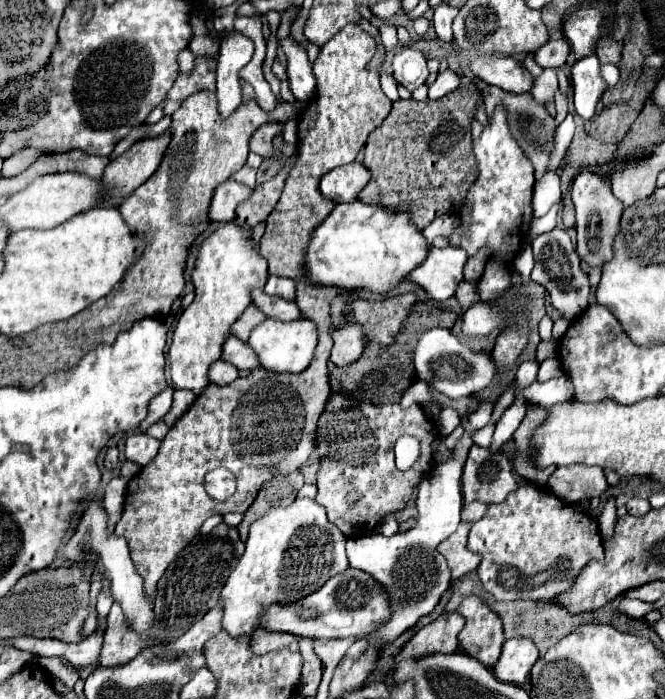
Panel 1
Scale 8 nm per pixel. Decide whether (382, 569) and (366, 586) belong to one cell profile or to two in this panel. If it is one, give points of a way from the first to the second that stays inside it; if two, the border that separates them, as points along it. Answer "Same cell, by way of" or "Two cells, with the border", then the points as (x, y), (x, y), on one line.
Two cells, with the border (350, 567), (364, 570), (386, 588), (390, 598), (390, 609), (392, 609), (389, 619)

